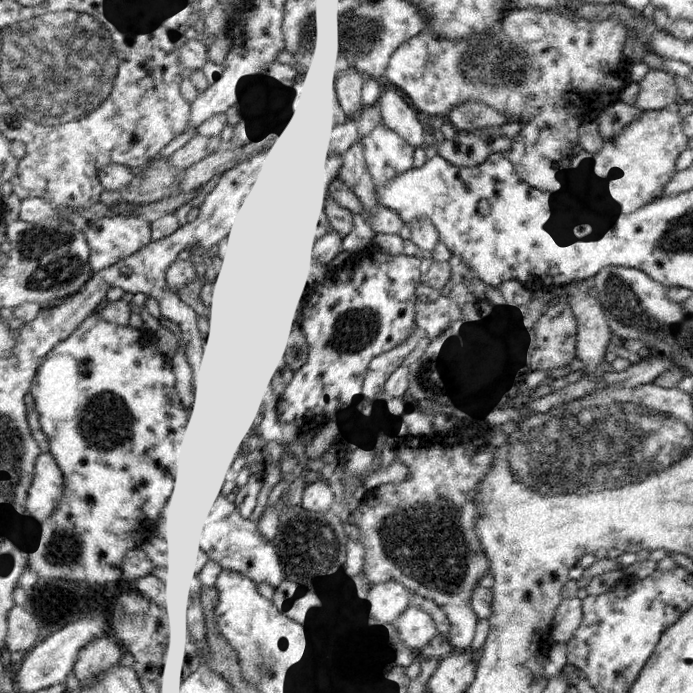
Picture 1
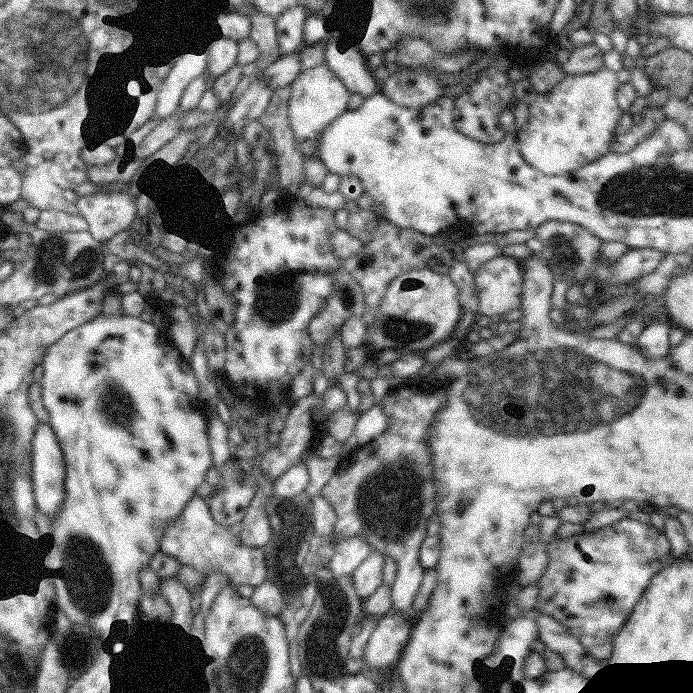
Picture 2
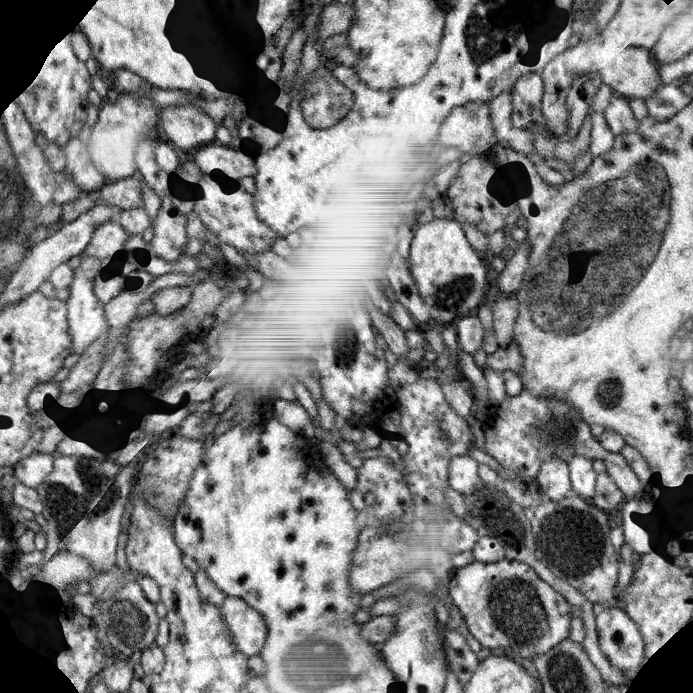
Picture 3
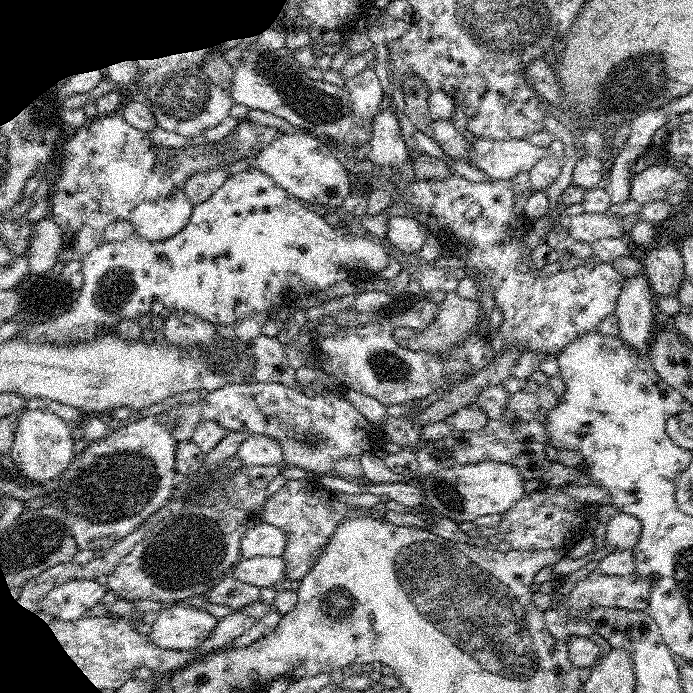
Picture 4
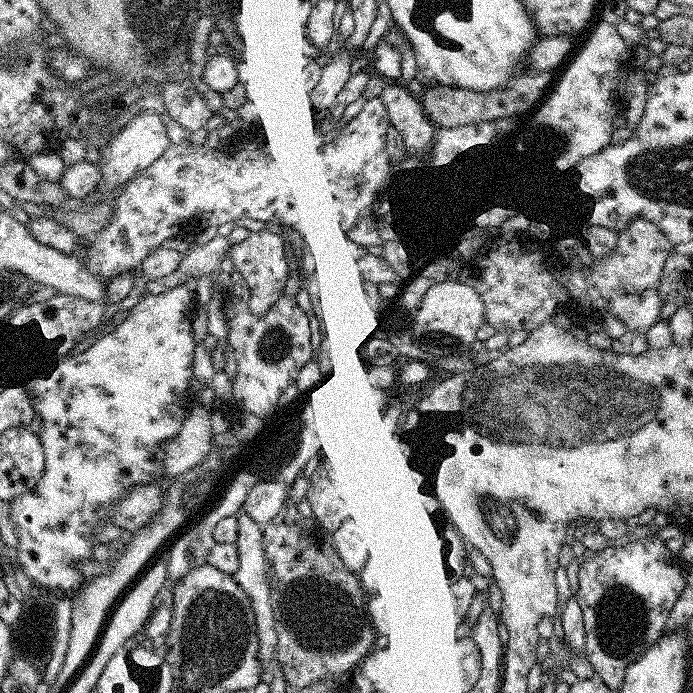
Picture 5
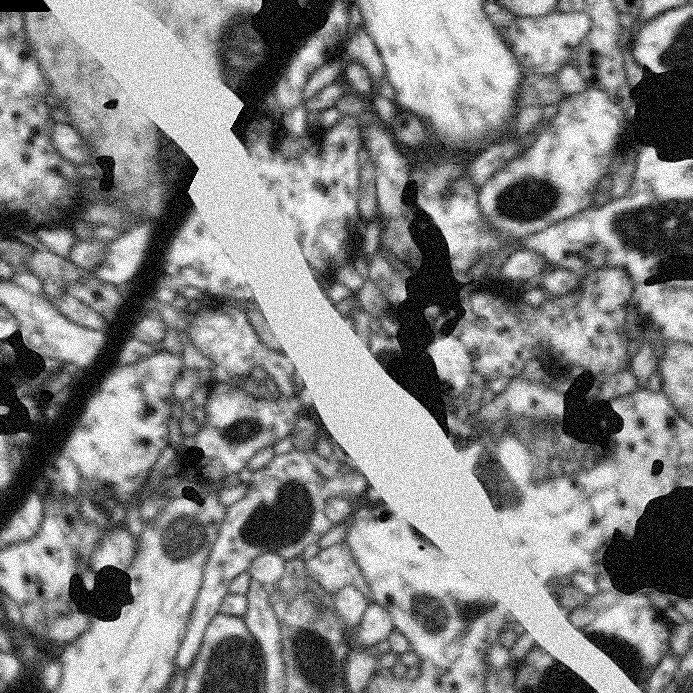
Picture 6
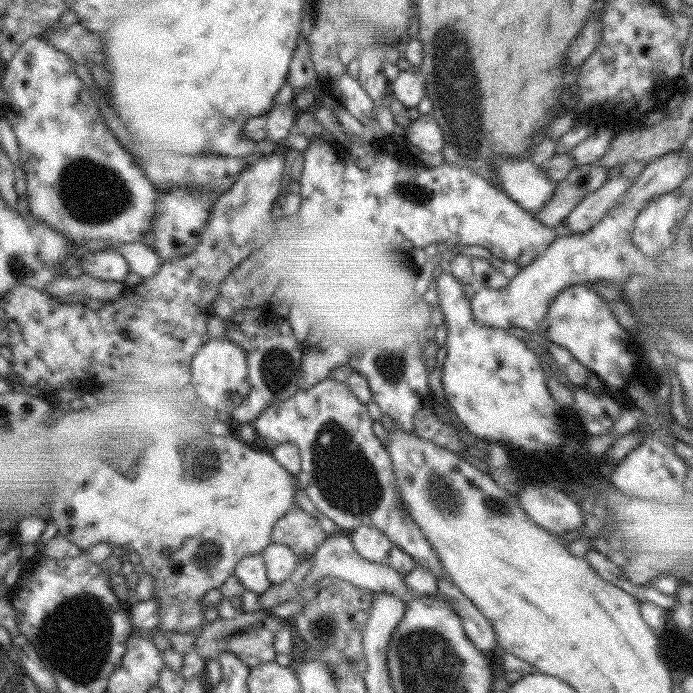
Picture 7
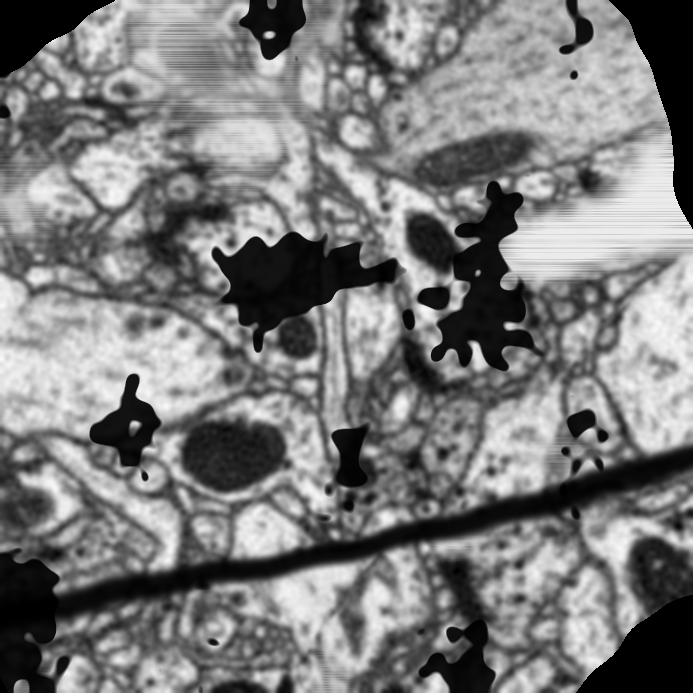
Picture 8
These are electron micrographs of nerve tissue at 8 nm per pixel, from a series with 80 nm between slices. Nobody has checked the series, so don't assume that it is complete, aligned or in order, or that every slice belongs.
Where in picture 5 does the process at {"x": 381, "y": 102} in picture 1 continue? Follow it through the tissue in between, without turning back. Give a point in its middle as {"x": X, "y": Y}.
{"x": 403, "y": 111}

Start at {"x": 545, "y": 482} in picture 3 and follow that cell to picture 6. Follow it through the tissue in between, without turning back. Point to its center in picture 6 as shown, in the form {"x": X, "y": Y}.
{"x": 349, "y": 605}

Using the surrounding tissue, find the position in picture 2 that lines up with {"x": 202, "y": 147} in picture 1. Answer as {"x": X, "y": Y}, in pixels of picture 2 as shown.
{"x": 182, "y": 118}

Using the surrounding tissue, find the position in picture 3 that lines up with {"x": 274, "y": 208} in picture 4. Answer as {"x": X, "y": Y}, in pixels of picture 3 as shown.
{"x": 213, "y": 496}

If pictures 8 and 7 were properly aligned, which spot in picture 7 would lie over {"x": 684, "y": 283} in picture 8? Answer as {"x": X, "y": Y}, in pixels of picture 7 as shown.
{"x": 263, "y": 29}

